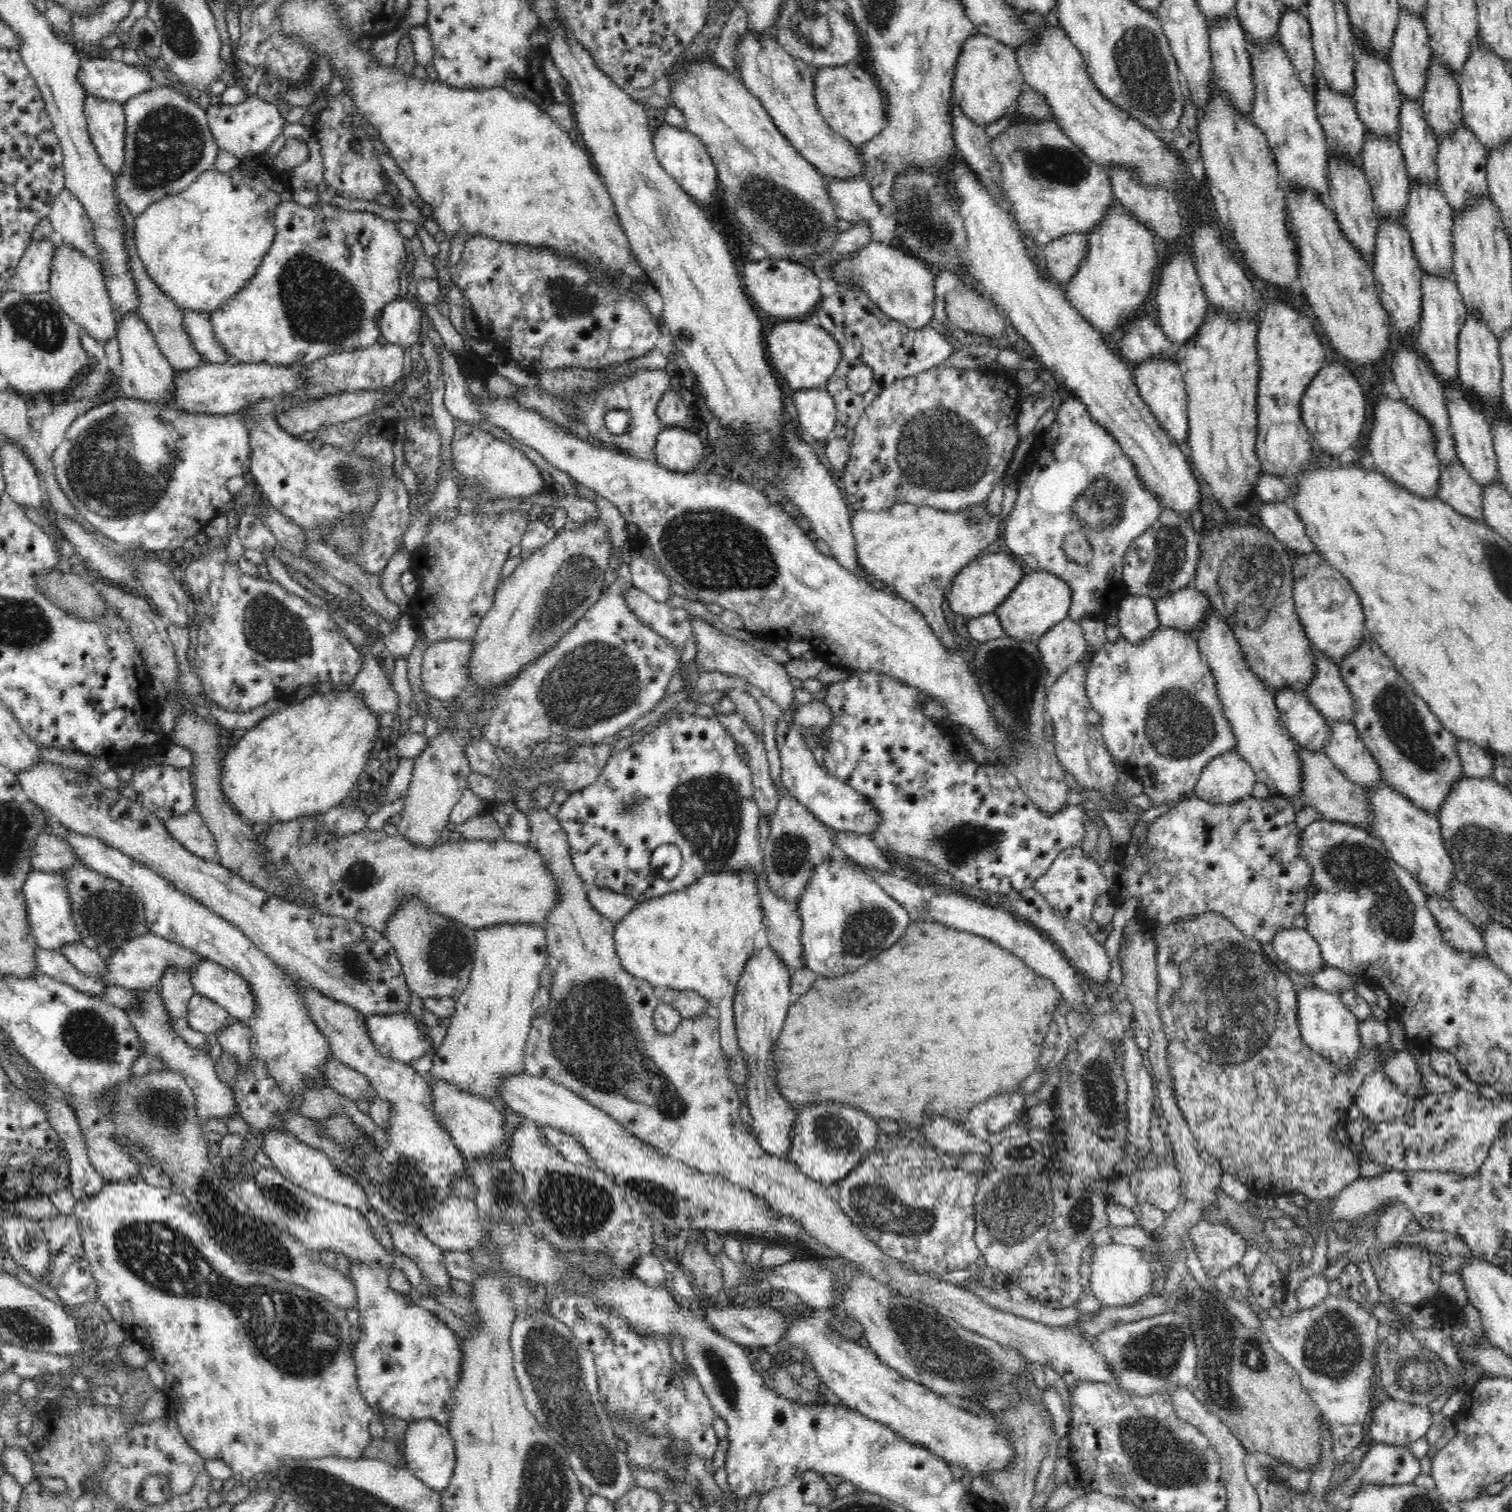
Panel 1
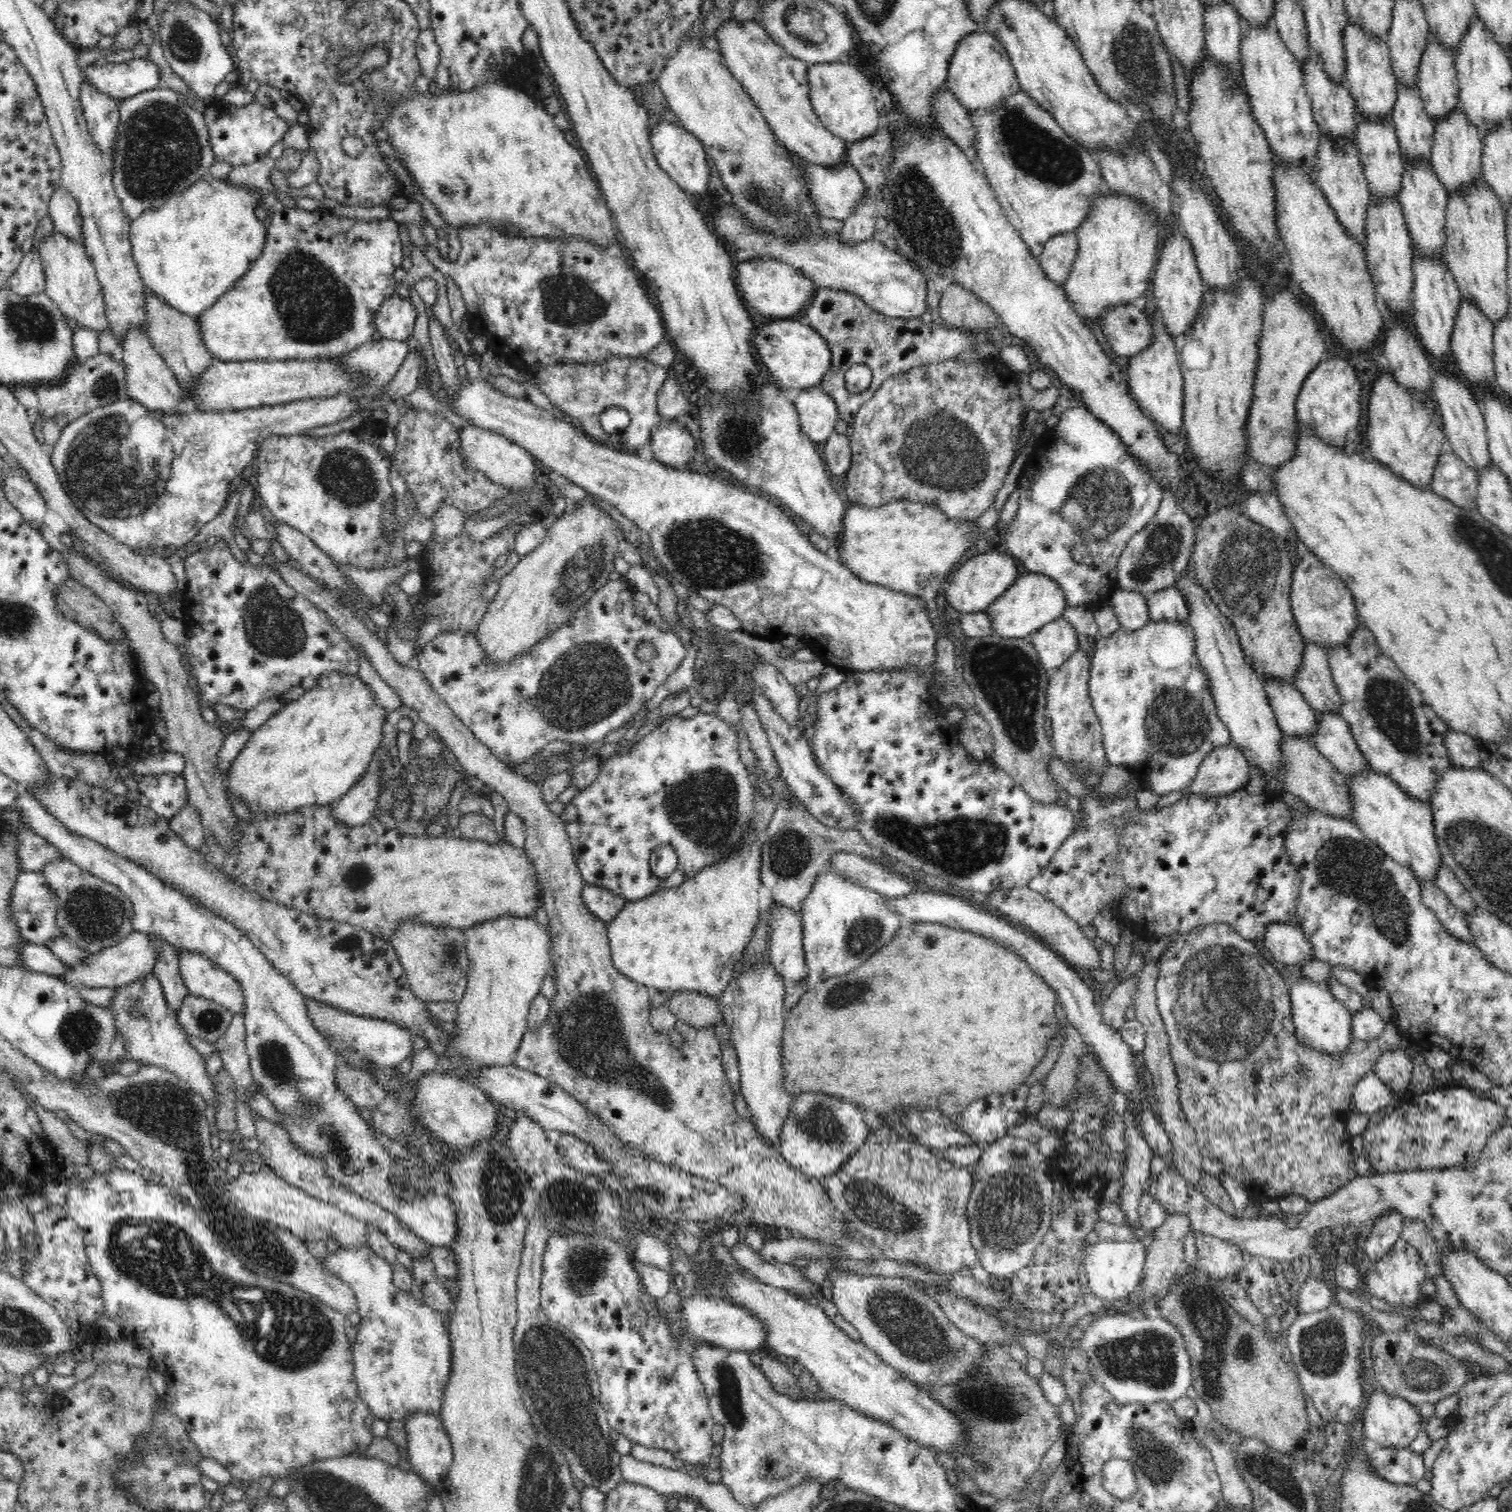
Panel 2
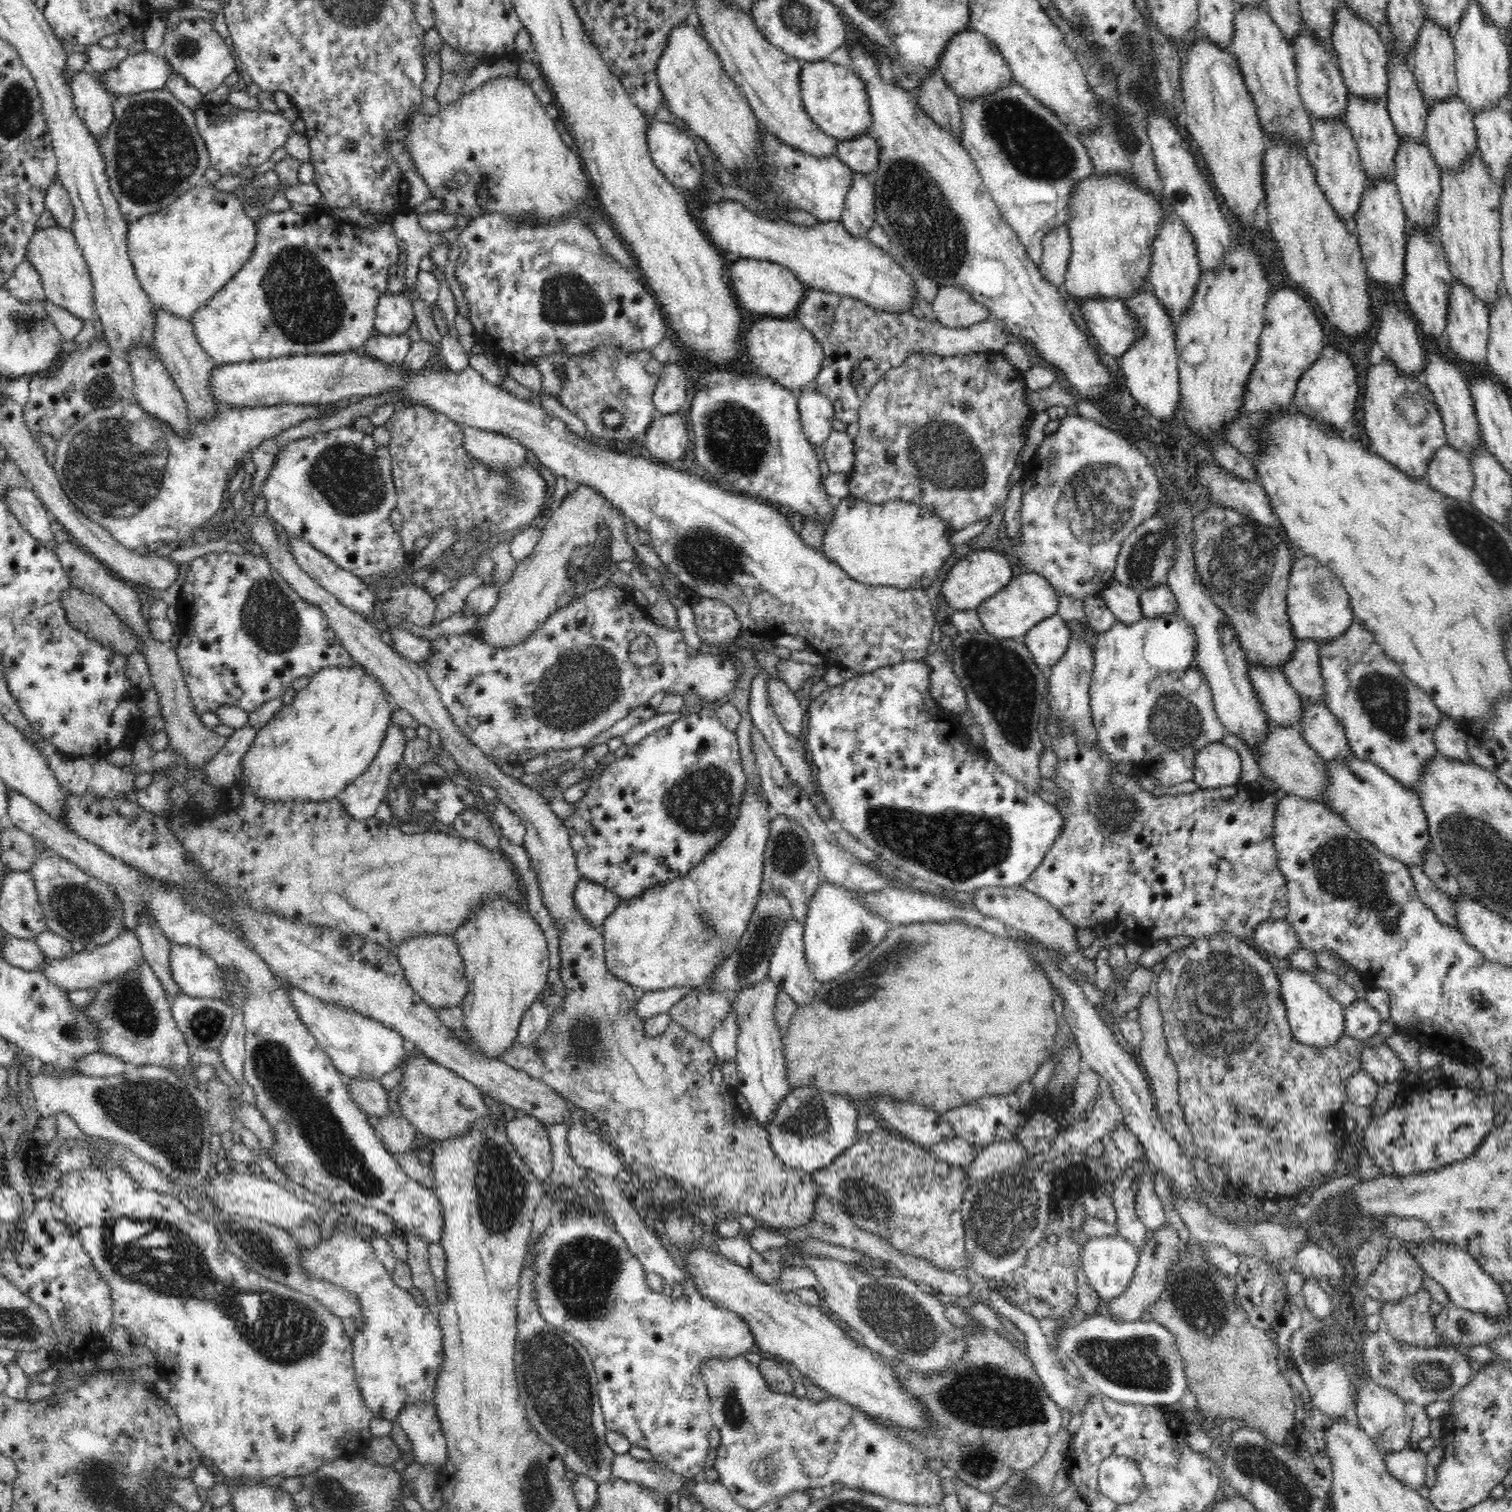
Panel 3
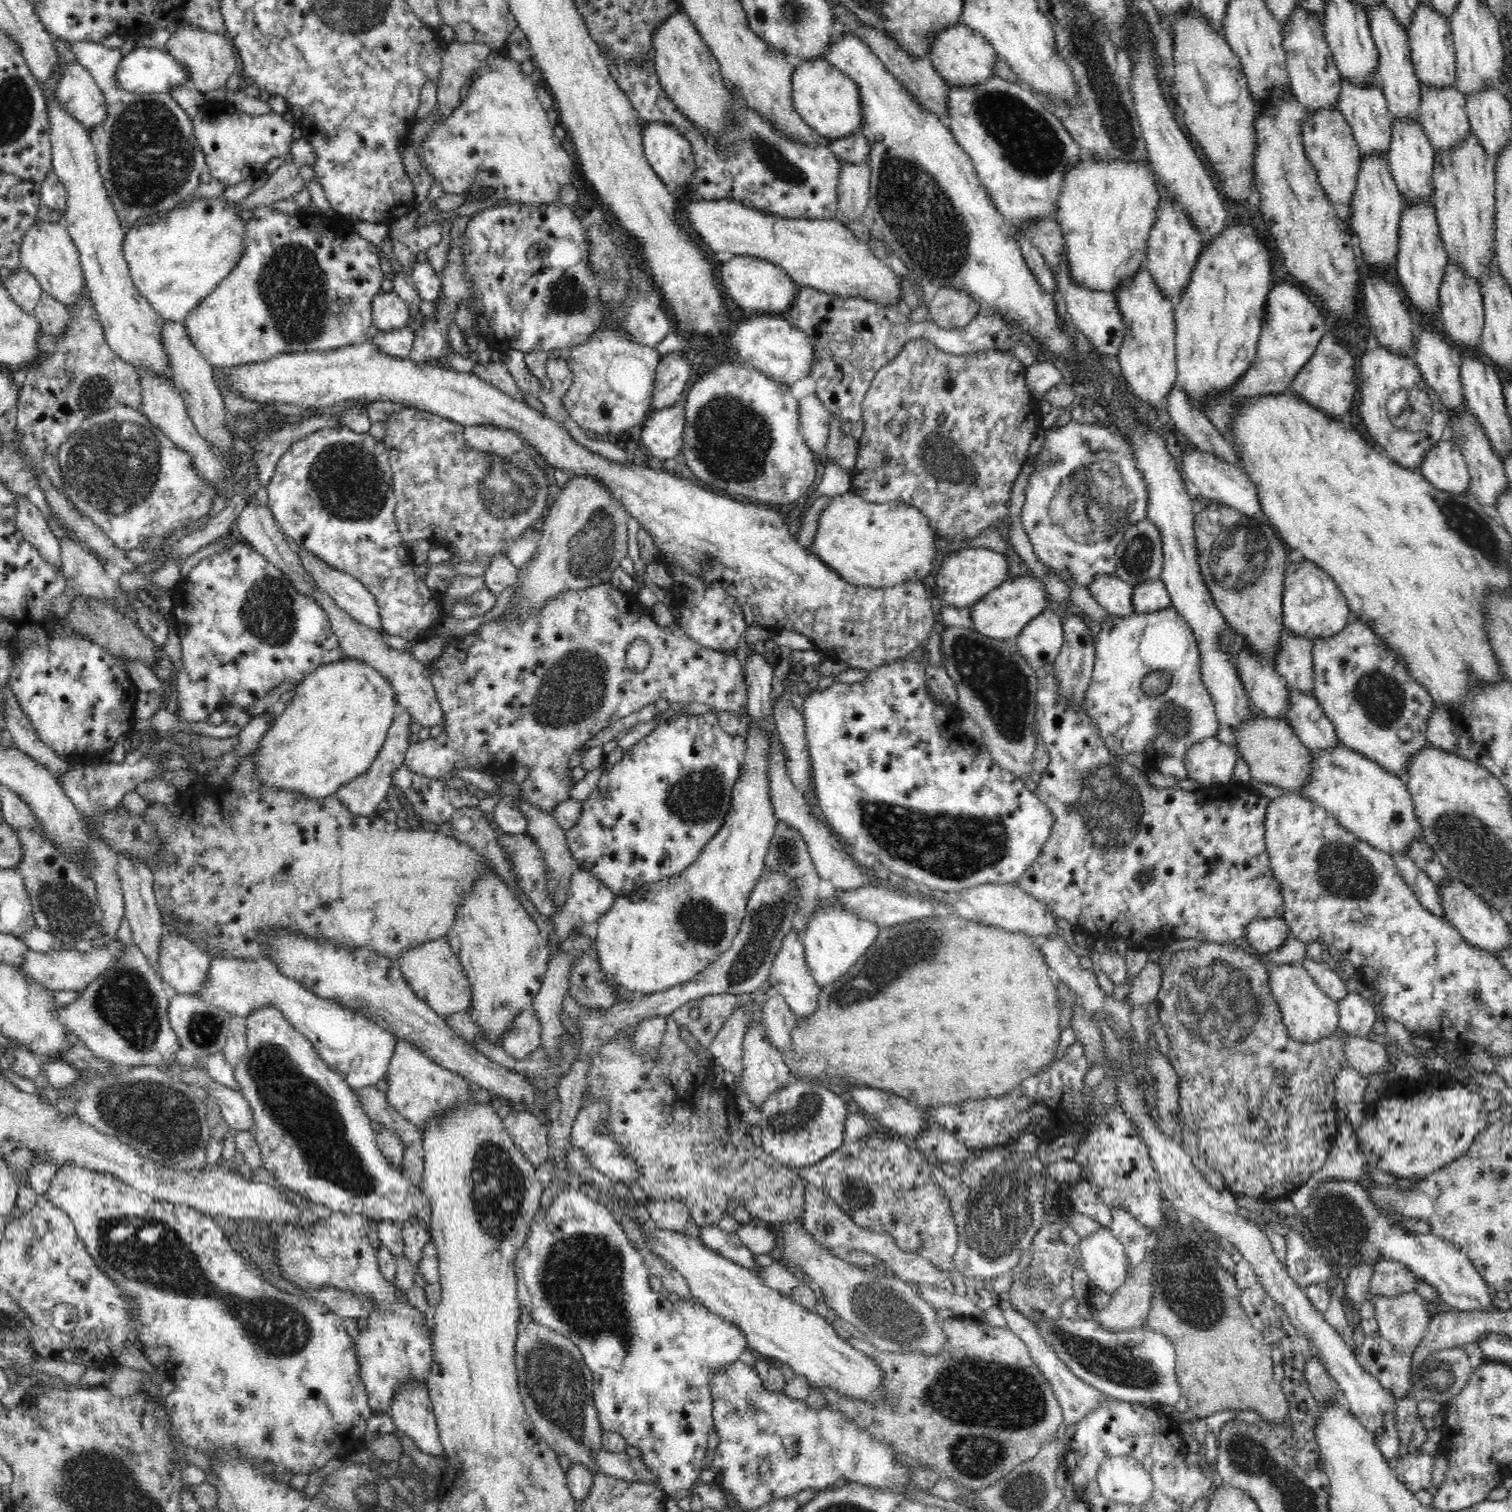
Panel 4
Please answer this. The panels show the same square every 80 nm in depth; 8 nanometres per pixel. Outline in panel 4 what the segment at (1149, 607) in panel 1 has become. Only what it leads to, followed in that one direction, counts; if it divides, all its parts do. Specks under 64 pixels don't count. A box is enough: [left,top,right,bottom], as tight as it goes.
[1087,573,1135,617]

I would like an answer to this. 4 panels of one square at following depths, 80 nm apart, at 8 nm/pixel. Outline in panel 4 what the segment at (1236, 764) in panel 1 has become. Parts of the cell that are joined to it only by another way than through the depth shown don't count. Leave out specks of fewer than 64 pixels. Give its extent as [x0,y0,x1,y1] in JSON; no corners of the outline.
[1185,737,1236,789]

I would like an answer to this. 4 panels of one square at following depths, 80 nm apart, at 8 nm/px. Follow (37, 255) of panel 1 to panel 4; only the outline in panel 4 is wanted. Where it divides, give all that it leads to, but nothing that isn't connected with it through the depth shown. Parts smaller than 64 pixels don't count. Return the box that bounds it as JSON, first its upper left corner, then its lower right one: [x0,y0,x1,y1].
[3,266,43,312]

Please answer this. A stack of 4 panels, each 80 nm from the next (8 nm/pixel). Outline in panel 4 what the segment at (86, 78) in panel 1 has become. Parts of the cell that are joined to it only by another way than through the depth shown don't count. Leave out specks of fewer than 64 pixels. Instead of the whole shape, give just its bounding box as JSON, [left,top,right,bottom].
[114,47,189,95]

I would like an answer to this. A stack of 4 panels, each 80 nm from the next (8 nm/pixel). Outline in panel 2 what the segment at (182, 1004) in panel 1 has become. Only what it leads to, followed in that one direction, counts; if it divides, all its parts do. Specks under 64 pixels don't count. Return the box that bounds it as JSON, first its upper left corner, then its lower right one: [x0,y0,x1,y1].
[147,934,190,1014]

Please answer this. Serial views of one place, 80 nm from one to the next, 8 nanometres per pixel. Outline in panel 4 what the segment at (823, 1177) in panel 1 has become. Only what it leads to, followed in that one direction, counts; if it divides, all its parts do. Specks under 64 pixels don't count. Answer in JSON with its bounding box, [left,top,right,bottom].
[757,1078,850,1168]

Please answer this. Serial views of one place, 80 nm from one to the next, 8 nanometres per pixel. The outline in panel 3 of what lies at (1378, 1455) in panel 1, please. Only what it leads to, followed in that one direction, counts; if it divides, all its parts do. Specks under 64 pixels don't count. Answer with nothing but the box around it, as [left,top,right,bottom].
[1384,1447,1429,1491]

